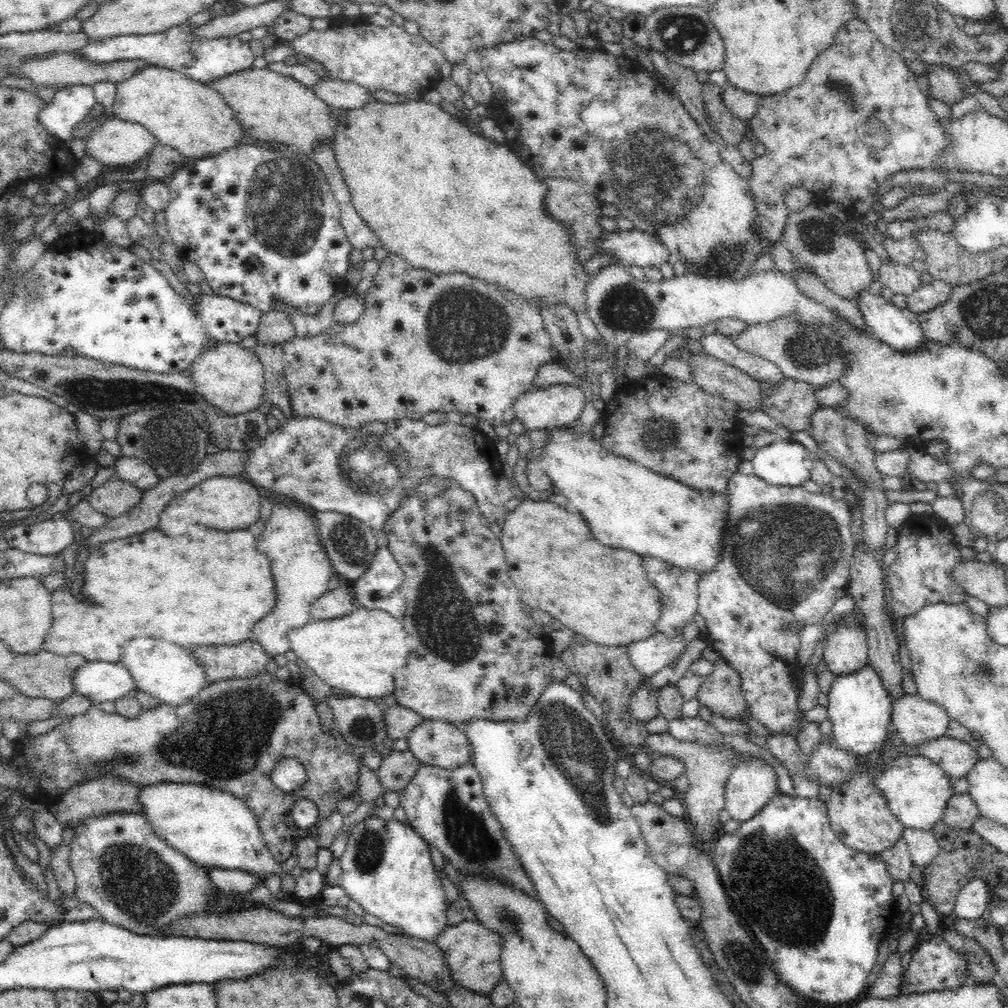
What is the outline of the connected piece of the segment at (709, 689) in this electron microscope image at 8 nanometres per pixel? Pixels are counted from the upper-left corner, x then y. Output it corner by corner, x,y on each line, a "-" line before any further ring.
714,662
715,669
700,684
696,695
701,705
727,719
751,717
741,689
740,675
724,662

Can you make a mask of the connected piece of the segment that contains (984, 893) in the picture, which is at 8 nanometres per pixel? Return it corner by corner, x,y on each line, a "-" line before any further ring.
980,876
972,878
960,889
956,896
956,904
953,913
957,918
974,920
981,918
988,903
994,898
988,892
986,881

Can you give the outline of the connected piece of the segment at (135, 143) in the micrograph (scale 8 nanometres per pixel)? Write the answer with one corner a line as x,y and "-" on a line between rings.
109,111
104,121
100,122
85,138
85,154
95,158
102,166
131,165
149,154
156,143
158,143
157,138
152,136
152,133
143,125
122,120

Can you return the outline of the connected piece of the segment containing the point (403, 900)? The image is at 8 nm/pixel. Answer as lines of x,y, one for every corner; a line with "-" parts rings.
366,817
358,822
347,837
346,849
342,853
340,864
342,874
340,886
346,894
372,916
377,916
386,924
402,928
404,934
414,939
433,942
433,940
446,928
446,911
449,902
444,895
442,882
434,869
434,862
425,840
416,834
410,824
402,823
397,819
384,820
380,817

